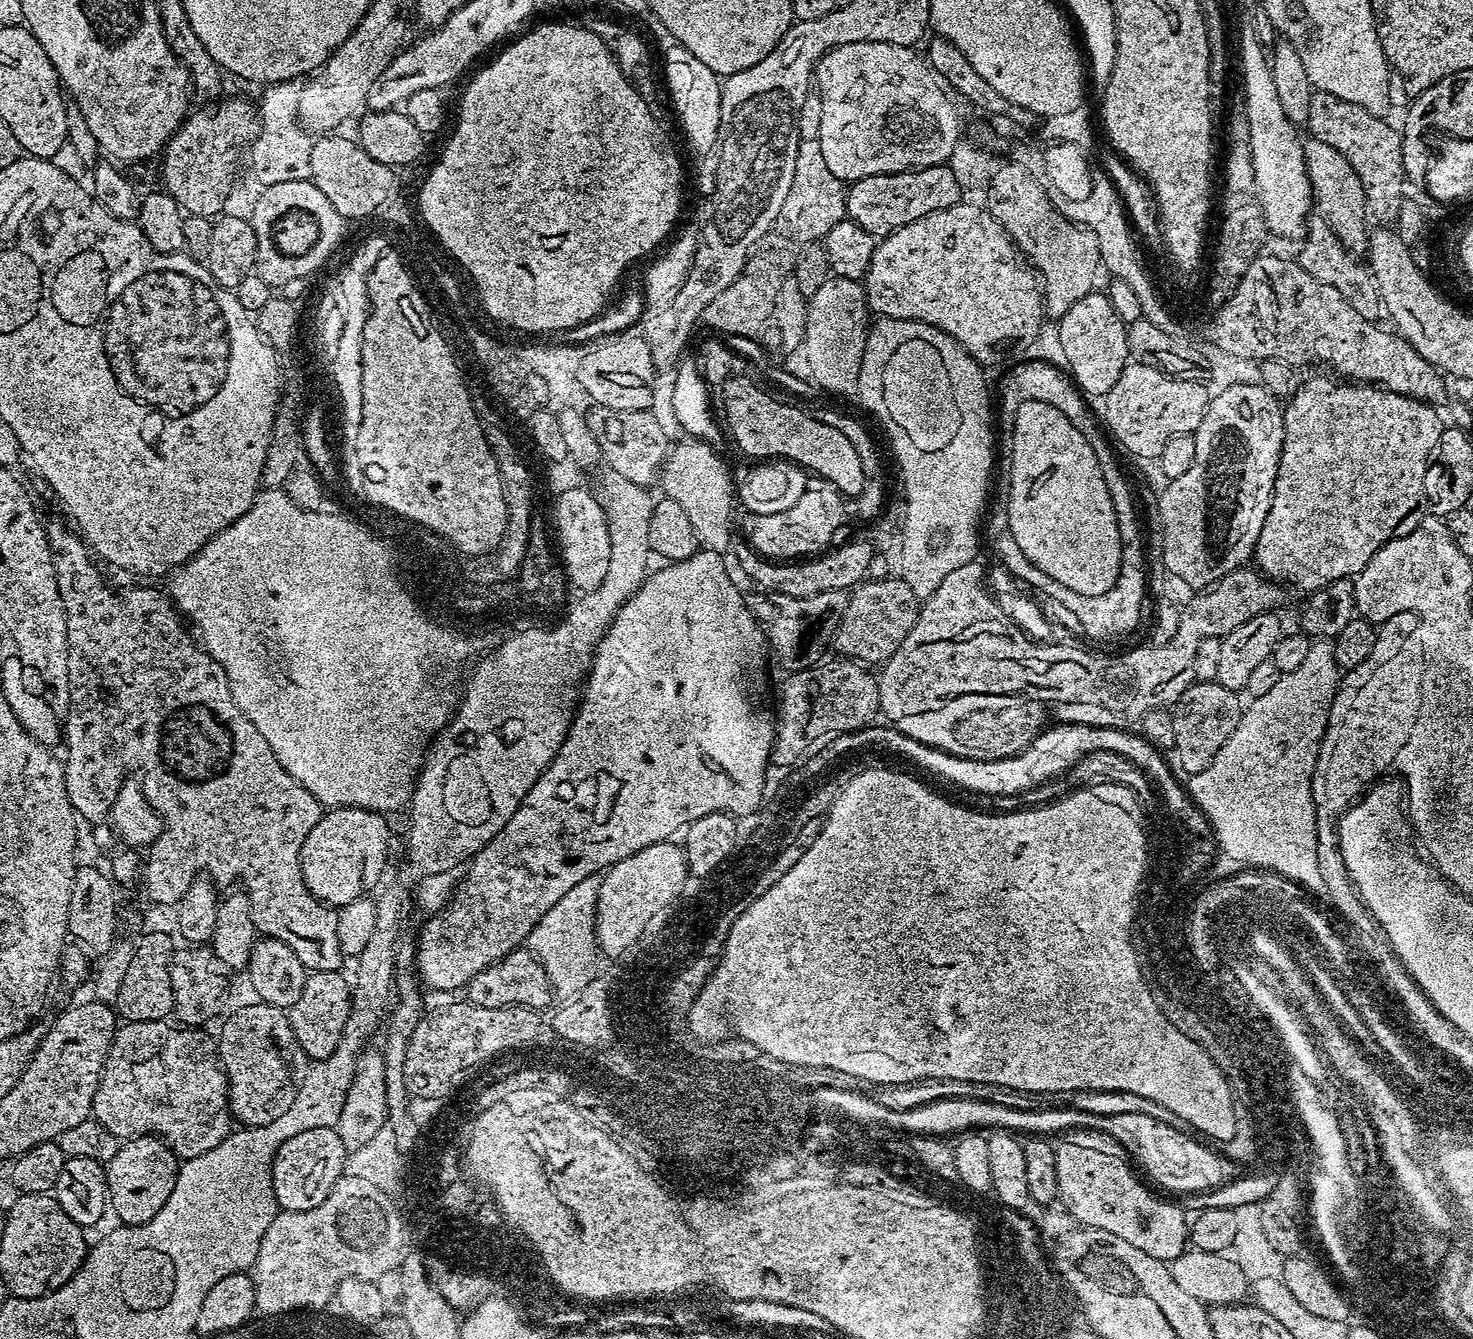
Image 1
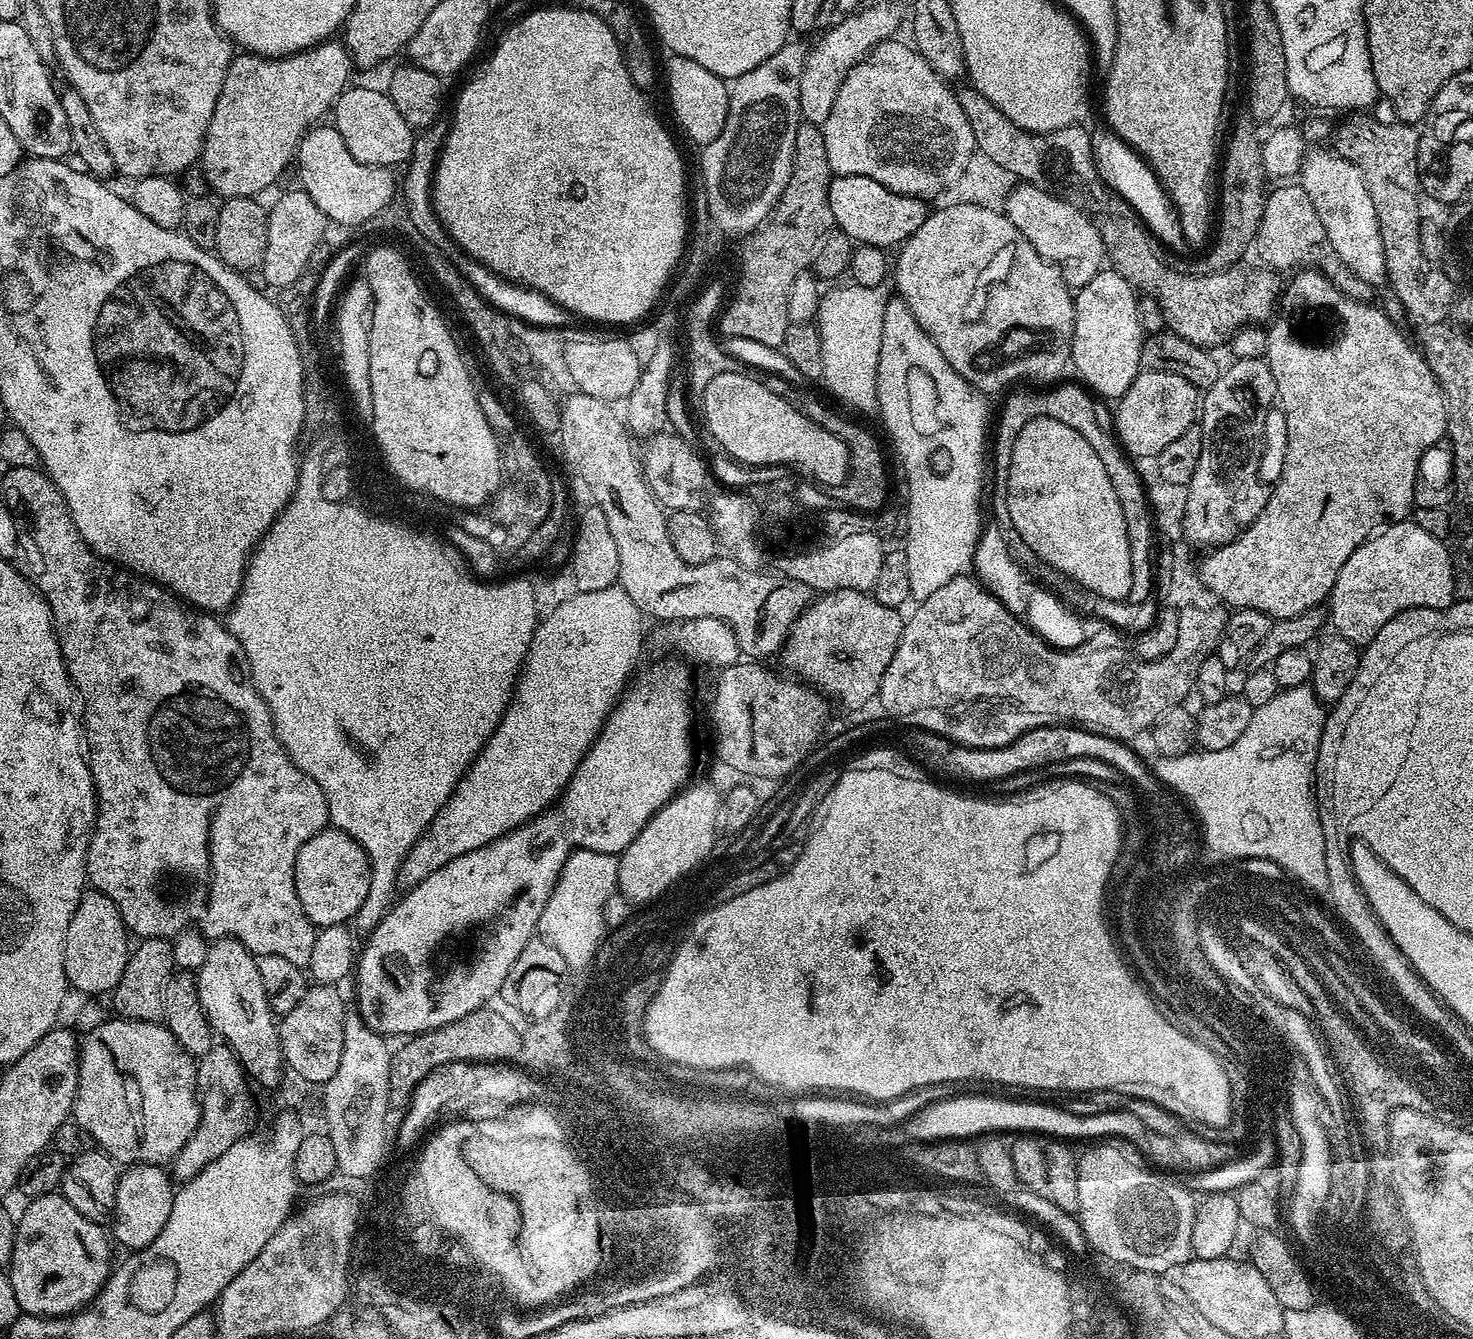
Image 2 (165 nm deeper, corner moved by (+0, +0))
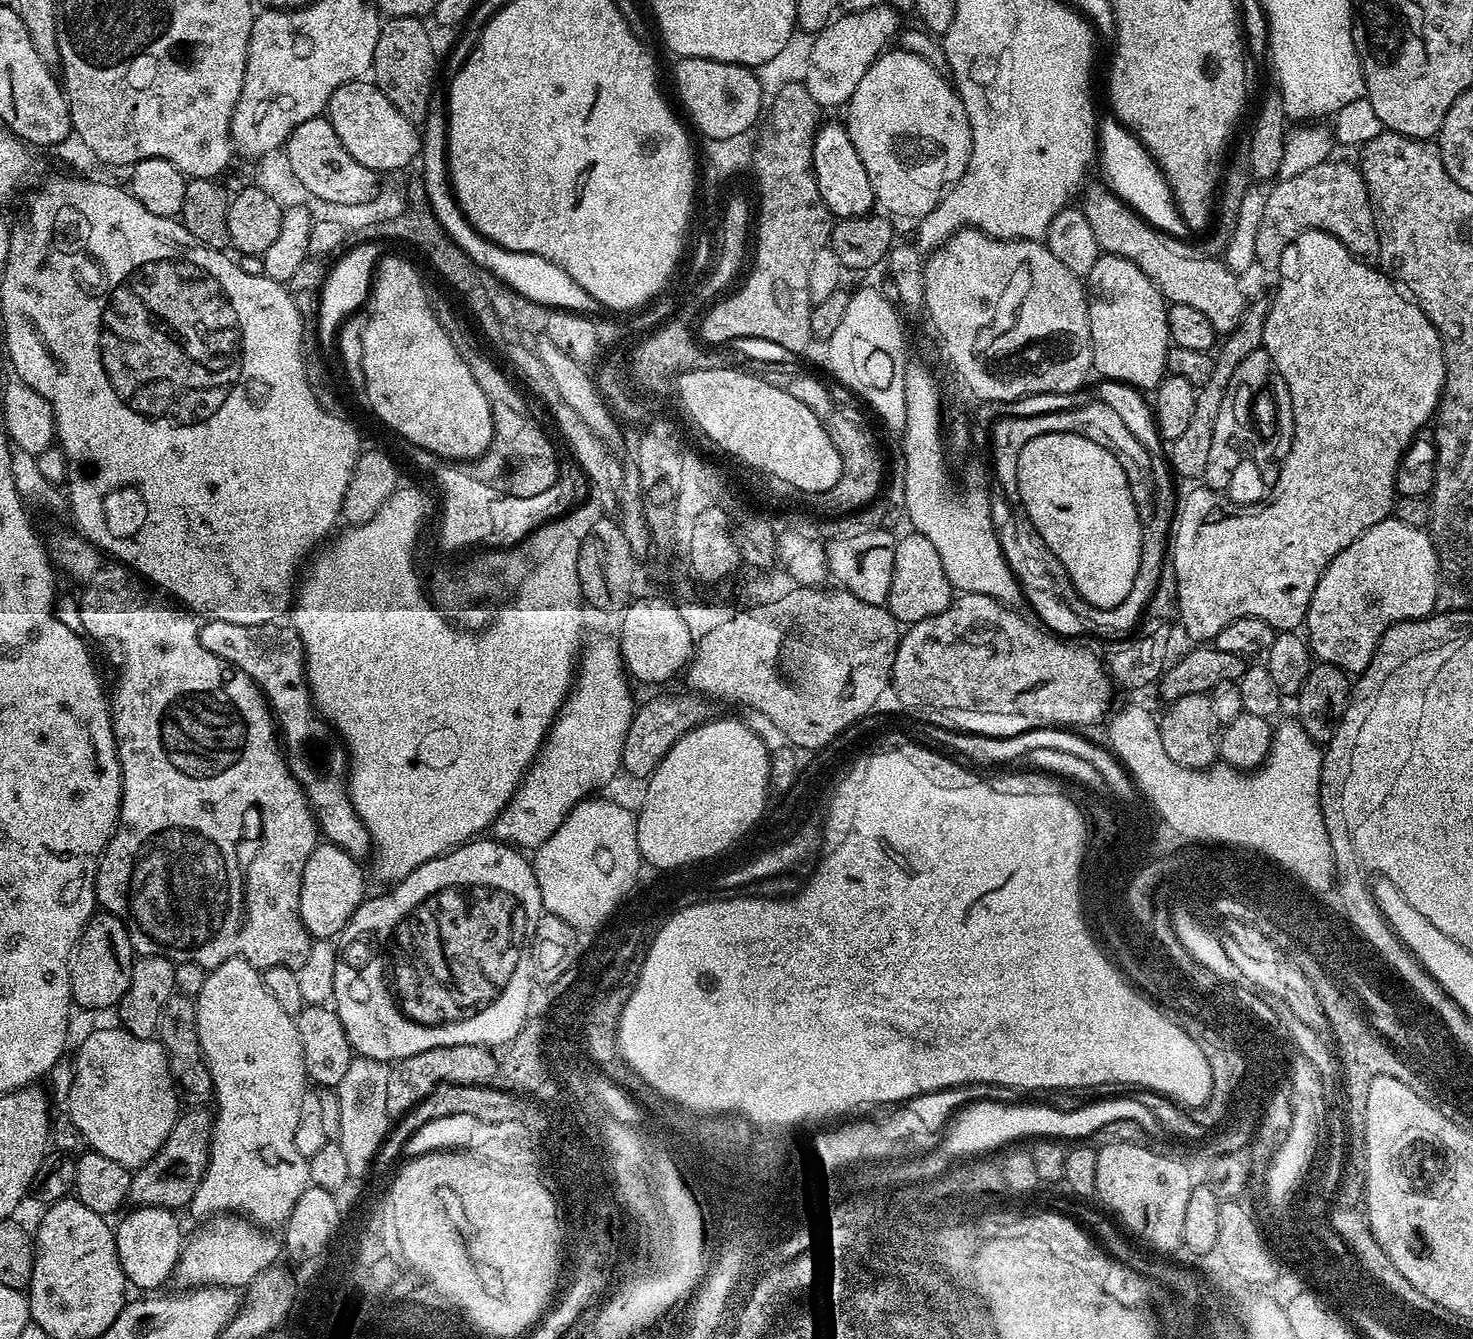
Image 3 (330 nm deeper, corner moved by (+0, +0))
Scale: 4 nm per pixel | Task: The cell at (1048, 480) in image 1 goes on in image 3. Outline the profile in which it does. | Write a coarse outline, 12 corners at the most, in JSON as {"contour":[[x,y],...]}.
{"contour":[[1110,450],[1018,454],[1018,503],[1095,607],[1130,594],[1145,525]]}

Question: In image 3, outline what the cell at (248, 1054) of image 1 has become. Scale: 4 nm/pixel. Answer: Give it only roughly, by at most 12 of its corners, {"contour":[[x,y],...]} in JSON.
{"contour":[[181,1111],[132,1172],[128,1200],[187,1209],[204,1176],[213,1117]]}

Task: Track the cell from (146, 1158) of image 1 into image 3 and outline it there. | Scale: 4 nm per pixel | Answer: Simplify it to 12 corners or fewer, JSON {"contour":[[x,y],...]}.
{"contour":[[171,1208],[131,1209],[115,1225],[125,1281],[173,1279],[185,1233]]}

